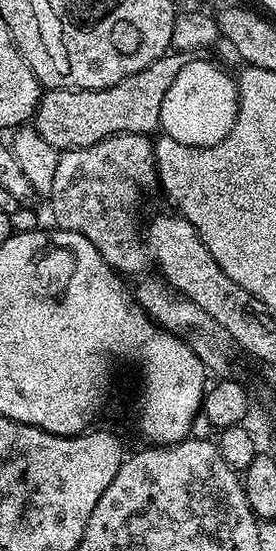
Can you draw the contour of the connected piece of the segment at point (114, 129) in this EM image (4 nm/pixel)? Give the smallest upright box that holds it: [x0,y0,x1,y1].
[32,53,183,153]

